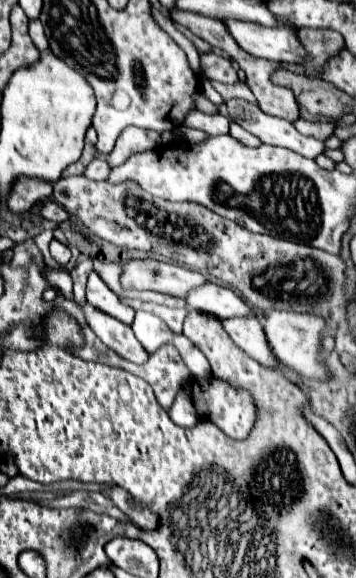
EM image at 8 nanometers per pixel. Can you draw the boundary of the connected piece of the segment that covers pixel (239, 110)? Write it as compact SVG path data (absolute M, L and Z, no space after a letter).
M229 99L225 105L229 111L229 119L239 123L249 133L257 135L263 143L291 149L309 159L315 159L325 151L323 141L301 135L289 121L265 115L257 105L251 105L243 99Z

